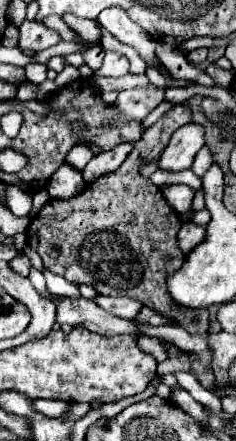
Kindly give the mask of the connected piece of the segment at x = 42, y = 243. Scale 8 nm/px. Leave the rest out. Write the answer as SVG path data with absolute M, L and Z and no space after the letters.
M189 101L173 105L155 125L145 129L141 141L137 141L137 145L133 147L133 151L129 153L129 157L123 161L123 165L117 171L101 175L99 179L89 183L79 195L75 195L71 199L49 199L27 227L27 245L41 255L45 269L49 269L51 273L61 275L75 285L87 283L101 295L129 297L129 299L141 301L145 307L155 309L159 315L171 319L171 323L183 327L189 335L207 335L207 329L209 329L207 311L179 307L167 295L167 287L165 287L165 273L179 269L185 259L185 255L179 251L179 247L175 243L175 235L177 235L179 227L183 225L183 221L167 205L161 189L155 187L149 179L139 175L141 161L157 159L163 153L163 149L167 147L175 129L189 123L191 115L193 113L191 113Z

